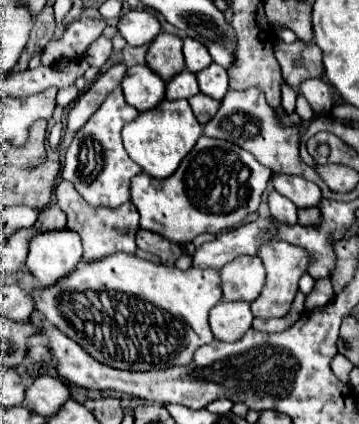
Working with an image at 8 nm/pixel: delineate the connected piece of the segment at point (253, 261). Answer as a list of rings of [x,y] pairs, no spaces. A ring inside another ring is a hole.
[[[239,256],[221,270],[225,302],[253,302],[265,284],[265,268],[257,256]]]

